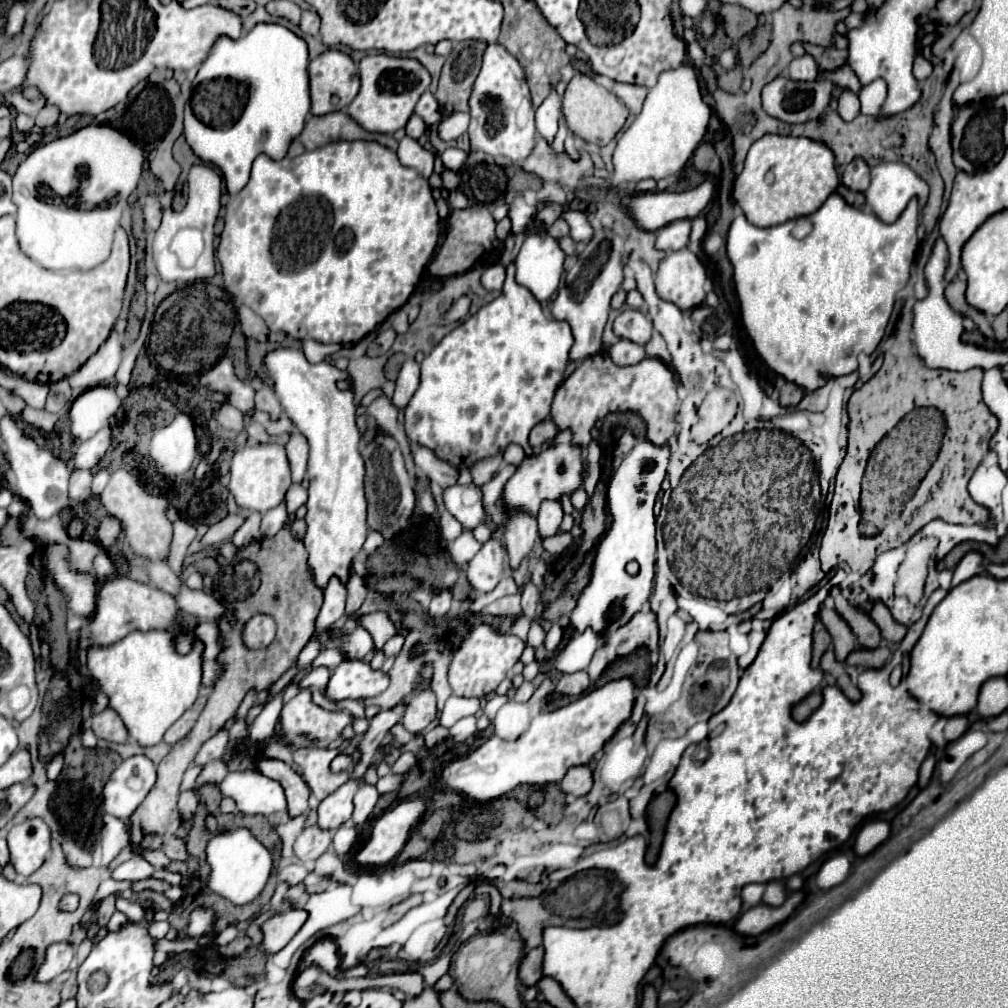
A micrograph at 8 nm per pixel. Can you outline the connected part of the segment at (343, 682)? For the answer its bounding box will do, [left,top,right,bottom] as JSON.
[326,659,390,699]

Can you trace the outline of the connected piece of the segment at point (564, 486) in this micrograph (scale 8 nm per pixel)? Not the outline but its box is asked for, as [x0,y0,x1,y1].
[502,431,584,515]

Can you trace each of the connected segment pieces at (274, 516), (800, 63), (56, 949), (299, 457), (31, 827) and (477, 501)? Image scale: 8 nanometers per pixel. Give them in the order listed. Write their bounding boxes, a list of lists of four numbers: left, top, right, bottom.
[[260,501,288,538],[786,53,818,81],[34,943,74,983],[286,433,308,483],[8,817,50,877],[442,485,484,529]]

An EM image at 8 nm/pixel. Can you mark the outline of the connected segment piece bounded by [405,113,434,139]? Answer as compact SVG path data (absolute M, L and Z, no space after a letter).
M413 113L408 123L406 124L405 130L408 136L414 139L419 139L425 134L426 130L431 130L433 127L434 126L426 125L420 116Z

